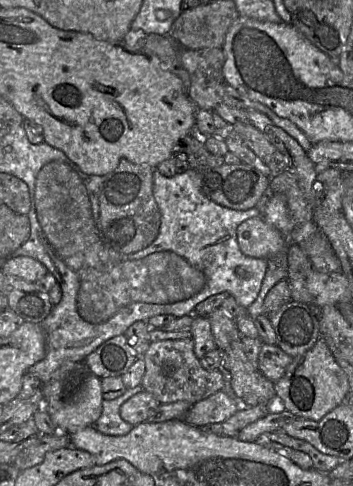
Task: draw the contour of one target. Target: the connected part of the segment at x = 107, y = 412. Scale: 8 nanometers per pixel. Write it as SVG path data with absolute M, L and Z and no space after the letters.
M142 384L134 388L127 388L123 395L116 399L102 401L102 413L93 426L106 435L125 435L131 431L133 425L120 416L121 405L133 395L144 390Z

